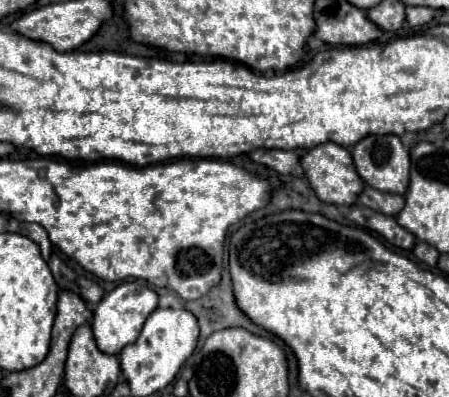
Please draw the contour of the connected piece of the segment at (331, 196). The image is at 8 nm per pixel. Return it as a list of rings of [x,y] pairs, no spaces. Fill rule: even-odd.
[[[327,141],[323,145],[307,149],[301,155],[299,163],[301,163],[303,171],[305,171],[305,177],[309,179],[309,185],[313,187],[313,191],[317,193],[317,197],[321,201],[333,203],[333,205],[347,205],[347,207],[357,201],[359,191],[363,189],[363,181],[361,181],[361,177],[355,171],[355,165],[353,165],[349,149]]]

